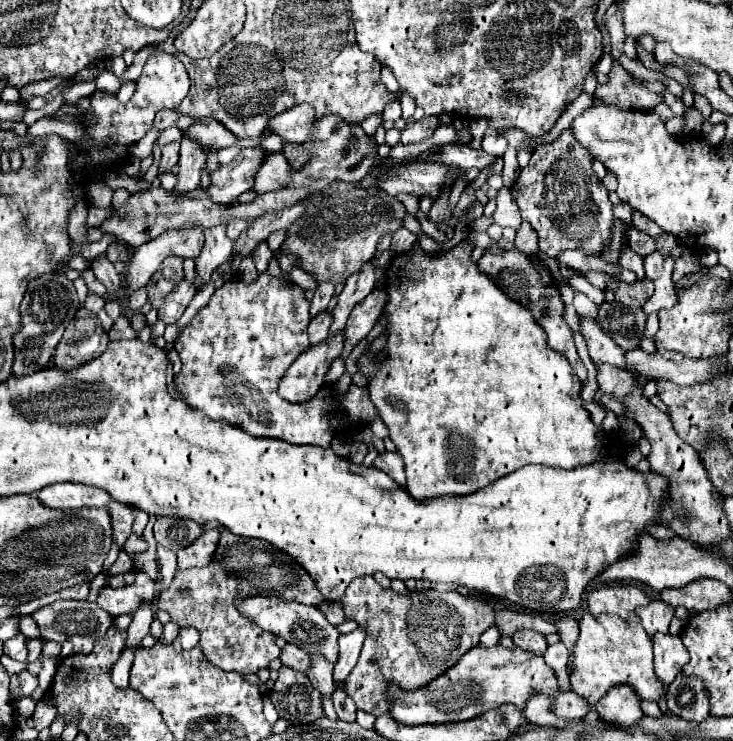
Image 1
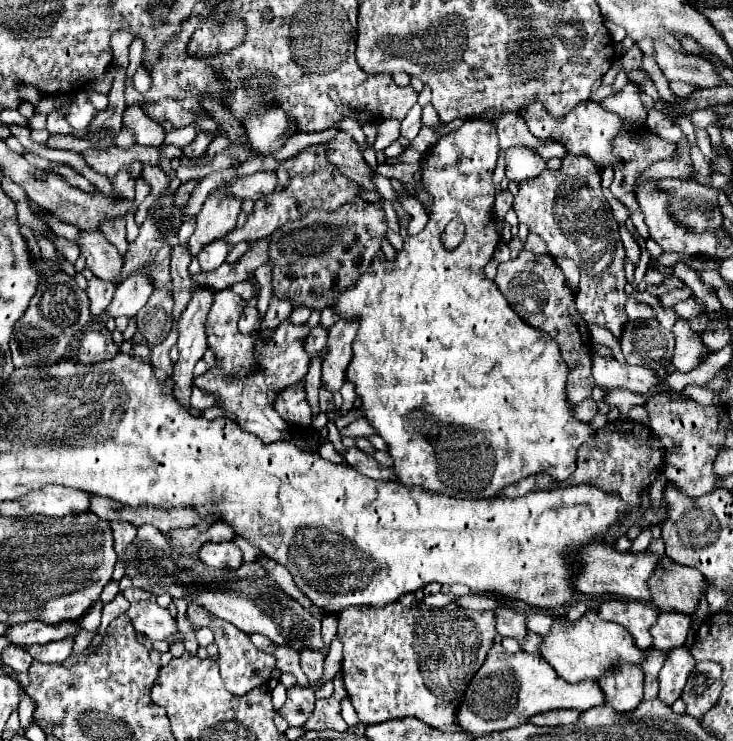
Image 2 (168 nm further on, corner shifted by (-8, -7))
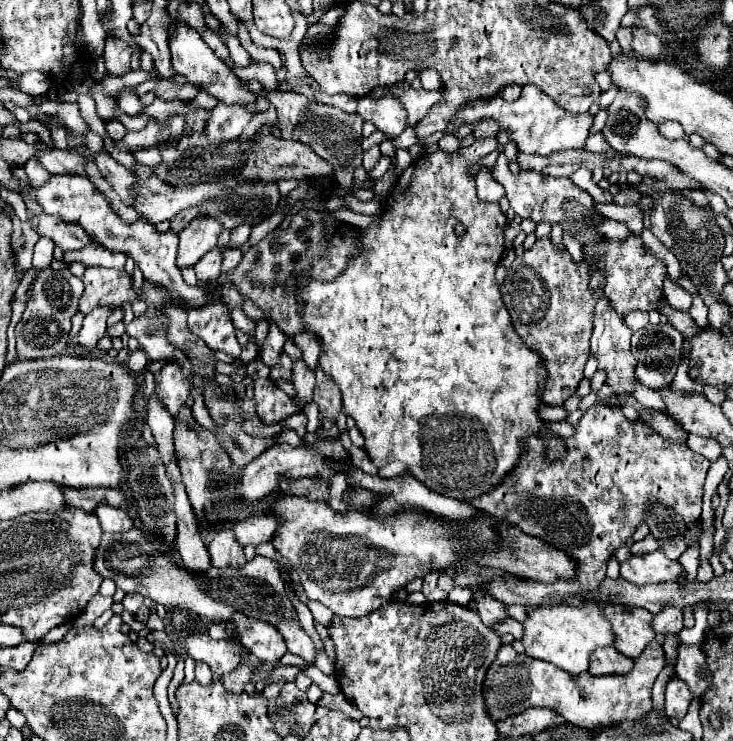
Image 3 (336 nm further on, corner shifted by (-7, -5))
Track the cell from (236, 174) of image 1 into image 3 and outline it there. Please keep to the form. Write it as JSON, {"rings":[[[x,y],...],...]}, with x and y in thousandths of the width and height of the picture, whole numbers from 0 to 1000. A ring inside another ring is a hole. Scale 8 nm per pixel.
{"rings":[[[270,293],[265,296],[243,320],[246,320],[246,331],[243,331],[243,360],[262,360],[270,355],[270,350],[289,339],[295,333],[295,323],[297,314],[303,312],[303,304],[295,296],[284,296],[284,293]]]}

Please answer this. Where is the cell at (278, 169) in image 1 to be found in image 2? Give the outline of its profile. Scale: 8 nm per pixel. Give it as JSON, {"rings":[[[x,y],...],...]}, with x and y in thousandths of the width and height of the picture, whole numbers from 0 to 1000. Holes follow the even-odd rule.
{"rings":[[[351,231],[340,239],[315,244],[310,252],[304,252],[304,260],[315,260],[329,269],[345,269],[362,266],[364,260],[375,260],[378,250],[378,233],[375,231]]]}

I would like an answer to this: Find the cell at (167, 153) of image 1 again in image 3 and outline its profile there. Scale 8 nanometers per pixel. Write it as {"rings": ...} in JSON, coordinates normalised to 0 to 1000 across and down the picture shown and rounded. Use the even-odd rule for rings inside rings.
{"rings":[[[297,139],[286,150],[281,182],[289,193],[300,193],[306,188],[322,188],[325,182],[330,182],[341,161],[344,161],[344,150],[336,142]]]}

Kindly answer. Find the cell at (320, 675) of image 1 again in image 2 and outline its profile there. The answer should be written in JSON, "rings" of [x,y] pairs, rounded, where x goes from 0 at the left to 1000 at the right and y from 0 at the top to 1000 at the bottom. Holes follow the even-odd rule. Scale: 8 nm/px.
{"rings":[[[422,876],[411,879],[411,900],[422,916],[422,924],[430,924],[438,919],[441,903],[443,903],[441,895],[443,895],[443,887],[435,879],[422,879]]]}

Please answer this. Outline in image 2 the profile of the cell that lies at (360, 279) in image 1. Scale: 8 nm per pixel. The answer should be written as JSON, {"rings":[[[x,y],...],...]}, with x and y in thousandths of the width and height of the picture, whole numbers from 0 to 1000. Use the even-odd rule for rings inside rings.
{"rings":[[[460,433],[449,444],[449,474],[441,487],[438,514],[449,528],[462,528],[471,517],[471,501],[479,487],[479,466],[484,460],[490,439],[484,433]]]}

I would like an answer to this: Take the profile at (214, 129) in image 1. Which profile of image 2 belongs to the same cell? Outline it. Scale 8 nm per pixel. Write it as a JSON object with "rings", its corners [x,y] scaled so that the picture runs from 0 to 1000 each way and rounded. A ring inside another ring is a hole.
{"rings":[[[261,166],[261,169],[250,171],[250,174],[239,174],[239,177],[228,179],[222,193],[225,193],[225,196],[239,196],[239,198],[244,198],[244,201],[252,201],[255,196],[261,196],[261,193],[266,190],[269,182],[271,182],[271,171]]]}

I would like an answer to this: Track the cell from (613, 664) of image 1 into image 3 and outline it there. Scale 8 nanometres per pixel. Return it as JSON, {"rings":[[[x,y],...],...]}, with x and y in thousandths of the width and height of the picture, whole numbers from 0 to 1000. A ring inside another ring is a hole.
{"rings":[[[745,814],[718,825],[712,870],[726,889],[756,895],[778,911],[791,911],[802,903],[802,887],[813,873],[827,873],[838,866],[838,854],[829,837],[813,816],[772,816]]]}

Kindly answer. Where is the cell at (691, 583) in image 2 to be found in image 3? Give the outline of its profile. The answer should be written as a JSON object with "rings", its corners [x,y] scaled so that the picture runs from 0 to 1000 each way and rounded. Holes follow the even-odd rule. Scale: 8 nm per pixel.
{"rings":[[[903,744],[862,749],[857,757],[846,760],[849,781],[876,792],[884,787],[906,787],[925,784],[930,762],[925,757],[914,757]]]}

